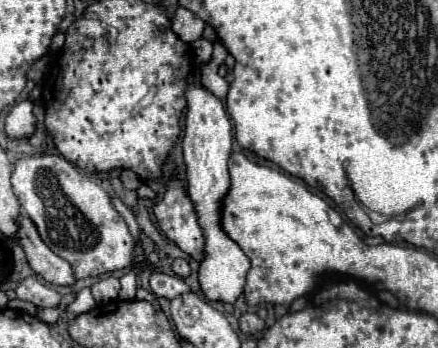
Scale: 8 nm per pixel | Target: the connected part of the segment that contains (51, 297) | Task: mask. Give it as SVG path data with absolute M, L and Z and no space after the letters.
M26 277L18 287L16 287L16 297L22 301L30 301L36 307L58 307L62 295L40 281L36 277Z

